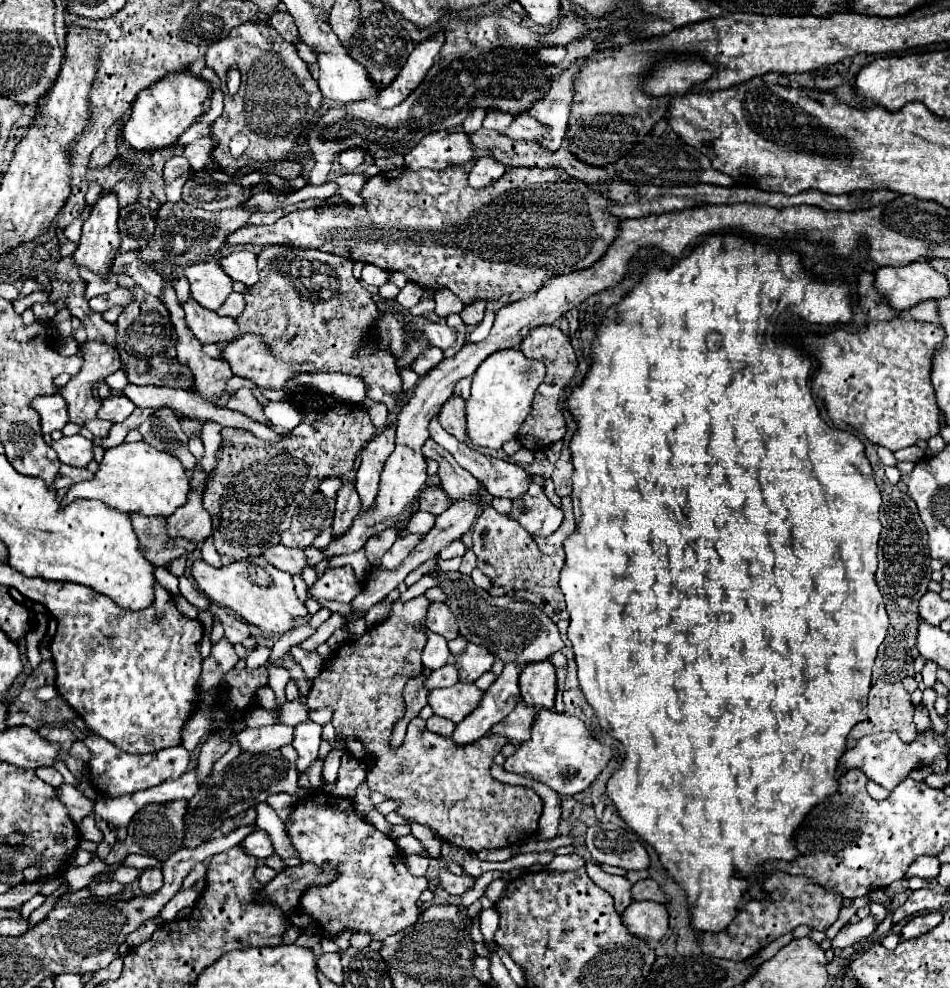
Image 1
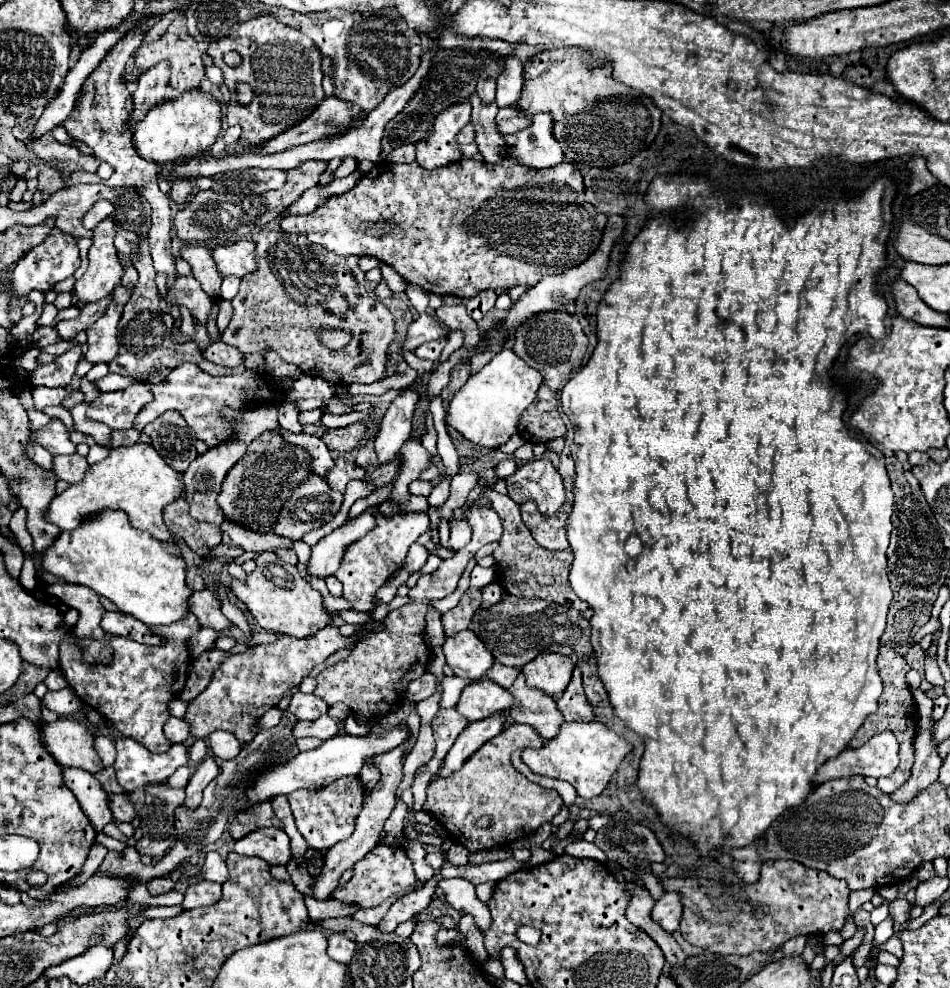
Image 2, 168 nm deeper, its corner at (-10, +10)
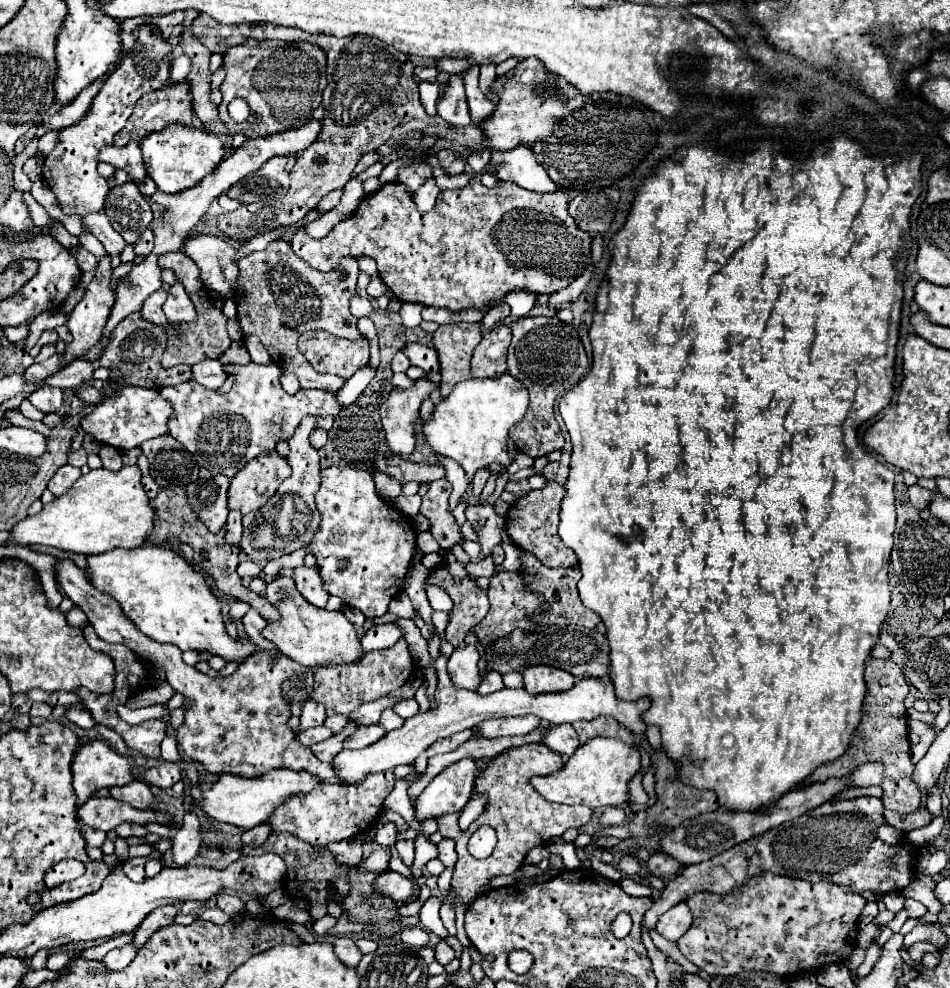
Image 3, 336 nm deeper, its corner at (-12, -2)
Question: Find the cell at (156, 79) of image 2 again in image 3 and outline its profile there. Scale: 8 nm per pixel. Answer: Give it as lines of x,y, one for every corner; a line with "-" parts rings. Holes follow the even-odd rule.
178,56
172,64
172,72
170,72
170,80
168,84
178,84
178,82
184,82
188,72
190,72
190,66
192,62
188,60
188,56

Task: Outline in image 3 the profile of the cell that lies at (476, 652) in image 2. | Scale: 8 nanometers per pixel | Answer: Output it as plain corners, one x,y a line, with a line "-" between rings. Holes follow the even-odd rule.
474,644
462,648
456,648
447,662
447,671
450,680
468,690
476,690
480,684
478,676
478,658
480,654
476,652

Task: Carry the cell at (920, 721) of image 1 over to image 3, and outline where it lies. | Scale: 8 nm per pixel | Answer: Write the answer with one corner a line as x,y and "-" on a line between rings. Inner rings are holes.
924,808
924,810
916,810
914,814
906,814
906,816
900,816
892,810
884,810
884,820
894,826
896,830
900,832
910,832
910,830
916,830
916,828
922,828
926,824
930,824
932,820
932,814

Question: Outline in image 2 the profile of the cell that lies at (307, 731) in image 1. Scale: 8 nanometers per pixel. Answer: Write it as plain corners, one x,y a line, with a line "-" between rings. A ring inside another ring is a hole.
296,692
290,700
288,710
298,718
298,720
314,720
320,718
328,712
328,704
314,696
314,694
304,694
304,692

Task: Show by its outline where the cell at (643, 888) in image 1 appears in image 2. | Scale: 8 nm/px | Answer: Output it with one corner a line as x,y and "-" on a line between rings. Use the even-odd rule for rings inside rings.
766,860
762,864
762,876
756,884
742,884
742,892
720,886
706,878
662,878
666,892
678,892
684,914
680,922
682,936
698,948
706,948
714,954
752,954
752,952
774,952
786,940
798,934
824,934
828,930
842,930
848,916
848,884
826,872
806,868
794,860

